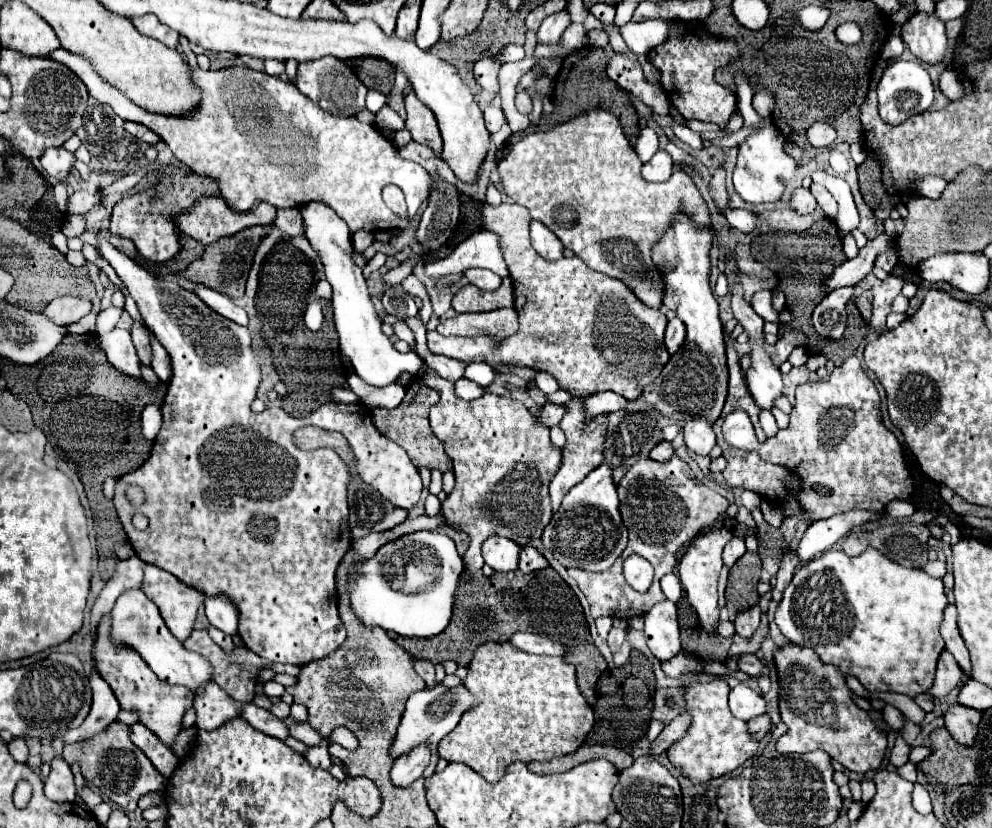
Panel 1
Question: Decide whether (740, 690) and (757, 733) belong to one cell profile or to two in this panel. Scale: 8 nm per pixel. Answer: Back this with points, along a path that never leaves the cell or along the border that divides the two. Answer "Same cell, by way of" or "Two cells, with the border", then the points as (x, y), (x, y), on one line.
Two cells, with the border (747, 723), (749, 722), (749, 720), (752, 720), (753, 718), (758, 718), (759, 716), (762, 716), (766, 713)

